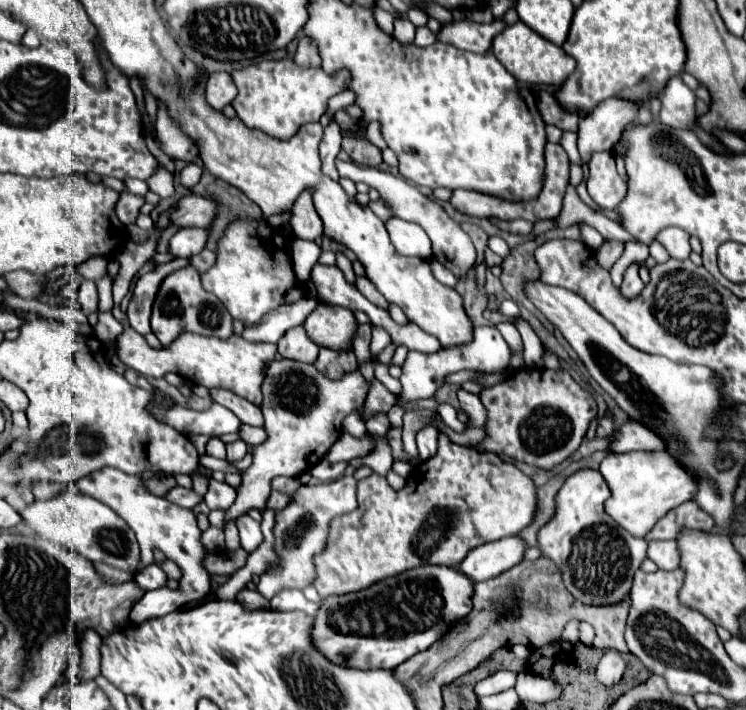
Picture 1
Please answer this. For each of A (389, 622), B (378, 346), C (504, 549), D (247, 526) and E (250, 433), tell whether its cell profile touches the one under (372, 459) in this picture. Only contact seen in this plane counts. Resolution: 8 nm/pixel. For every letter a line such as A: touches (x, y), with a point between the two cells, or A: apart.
A: apart
B: apart
C: apart
D: apart
E: apart

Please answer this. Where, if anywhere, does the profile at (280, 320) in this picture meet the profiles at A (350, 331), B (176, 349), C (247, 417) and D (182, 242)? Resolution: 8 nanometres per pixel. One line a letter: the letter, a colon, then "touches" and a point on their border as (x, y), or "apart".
A: touches (309, 314)
B: touches (257, 341)
C: apart
D: apart

